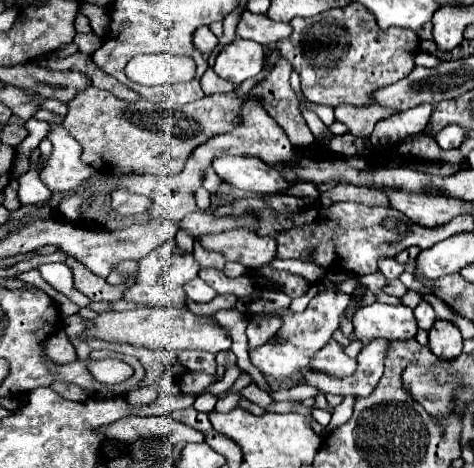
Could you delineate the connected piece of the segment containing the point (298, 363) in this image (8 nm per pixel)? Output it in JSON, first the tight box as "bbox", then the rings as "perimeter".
{"bbox":[250,288,350,382],"perimeter":[[[324,288],[322,292],[318,292],[310,300],[308,308],[300,314],[292,314],[288,310],[278,310],[276,314],[282,318],[282,328],[276,332],[276,336],[280,336],[280,342],[278,344],[264,344],[256,350],[250,350],[250,362],[262,374],[270,374],[278,382],[288,380],[296,372],[302,372],[310,364],[310,356],[314,356],[338,330],[340,318],[344,316],[348,304],[350,304],[348,294],[342,294],[342,292],[332,290],[332,288]]]}

